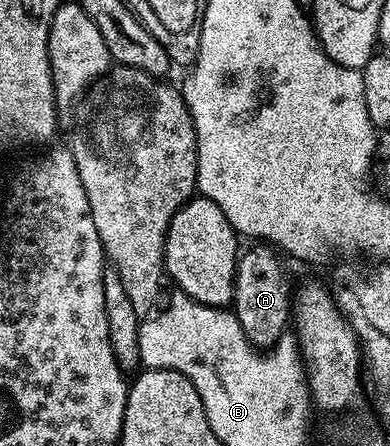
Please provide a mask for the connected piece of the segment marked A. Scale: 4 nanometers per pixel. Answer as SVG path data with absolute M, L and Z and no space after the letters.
M254 243L238 258L232 312L238 316L242 334L259 350L269 350L281 337L287 336L286 324L292 321L292 289L286 269L277 252L269 244Z

